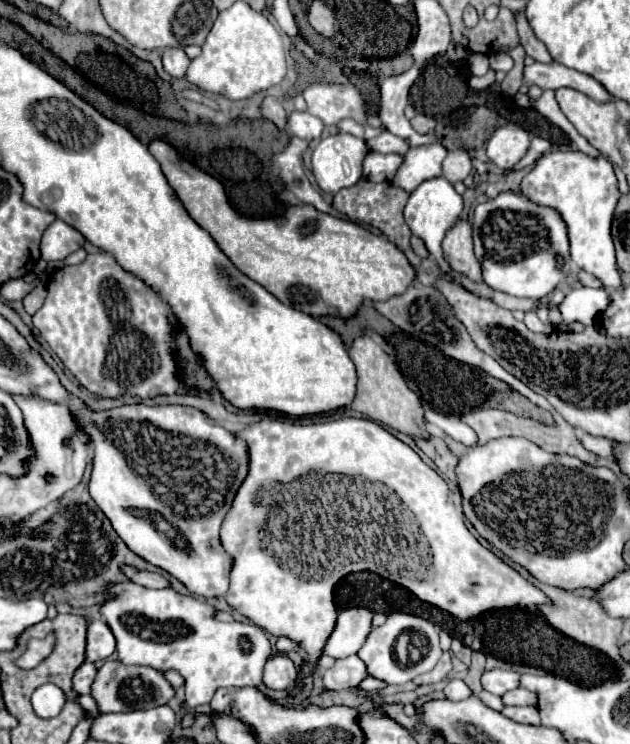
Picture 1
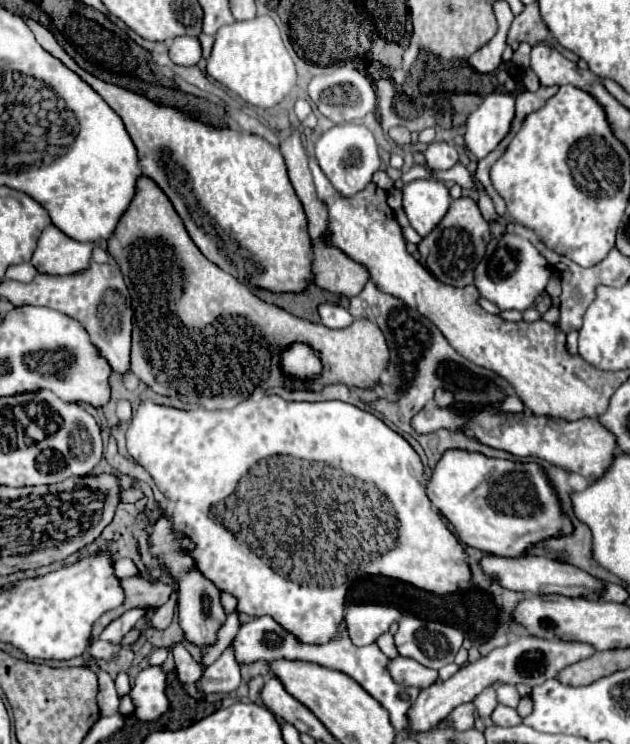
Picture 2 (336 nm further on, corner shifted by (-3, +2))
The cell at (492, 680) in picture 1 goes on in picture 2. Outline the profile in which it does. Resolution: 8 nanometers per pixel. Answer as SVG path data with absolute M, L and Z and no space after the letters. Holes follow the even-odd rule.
M500 685L498 691L496 691L496 695L498 695L498 701L502 705L508 705L508 707L516 707L518 701L520 701L520 695L518 695L518 691L516 691L514 685Z

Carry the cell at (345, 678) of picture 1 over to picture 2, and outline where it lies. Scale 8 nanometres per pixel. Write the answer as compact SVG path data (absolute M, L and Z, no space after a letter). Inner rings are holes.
M406 657L390 659L386 669L390 671L390 677L396 683L412 685L412 687L418 687L418 689L430 687L438 679L438 671L428 669L428 667L420 665L420 663L416 663L414 659L406 659Z

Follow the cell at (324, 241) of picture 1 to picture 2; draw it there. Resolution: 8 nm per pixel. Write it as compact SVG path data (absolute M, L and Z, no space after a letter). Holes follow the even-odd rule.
M24 19L36 41L56 59L60 59L70 71L74 71L82 81L86 81L124 121L126 131L130 133L138 157L140 167L148 179L152 179L172 201L176 213L180 215L186 231L190 233L194 245L210 259L214 265L234 275L246 287L268 289L272 293L300 293L308 283L314 281L314 253L312 241L308 235L308 223L304 207L288 179L288 169L282 153L272 147L266 139L250 133L240 133L234 129L212 129L172 107L156 105L142 95L126 91L122 87L104 83L94 75L80 69L72 57L58 45L54 35L32 19Z

